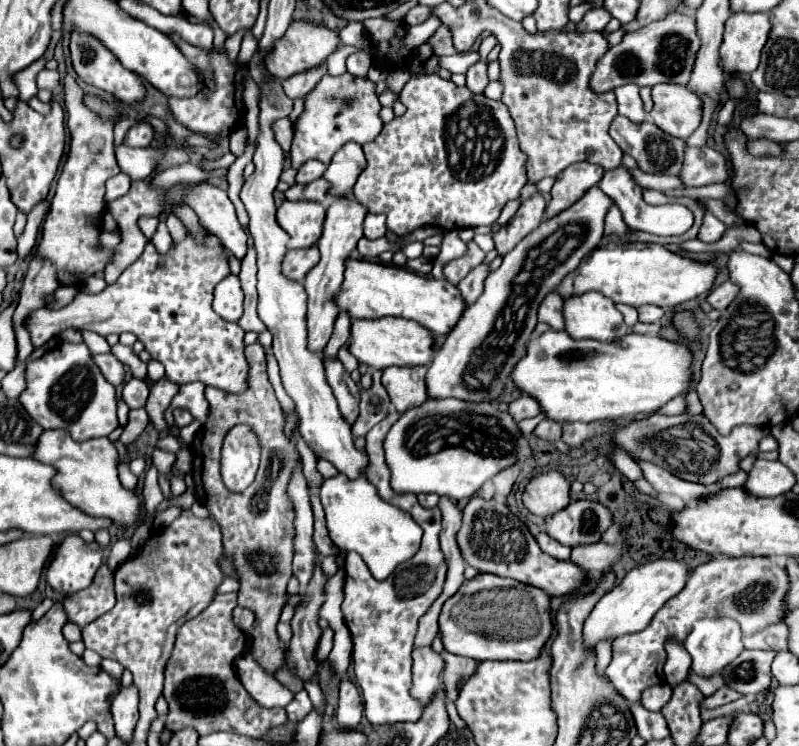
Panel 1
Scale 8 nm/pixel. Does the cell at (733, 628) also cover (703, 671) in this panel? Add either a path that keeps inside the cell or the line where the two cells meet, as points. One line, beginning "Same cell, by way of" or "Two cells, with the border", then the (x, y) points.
Same cell, by way of (717, 633)

